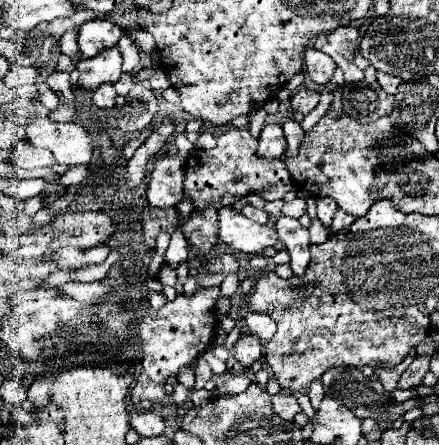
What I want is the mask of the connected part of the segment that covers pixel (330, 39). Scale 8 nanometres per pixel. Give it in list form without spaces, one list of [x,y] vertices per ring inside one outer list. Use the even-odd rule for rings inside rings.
[[[343,26],[329,36],[317,36],[317,40],[313,40],[313,48],[329,54],[335,64],[345,72],[345,82],[355,84],[363,80],[363,70],[353,64],[353,54],[359,48],[357,28]]]

